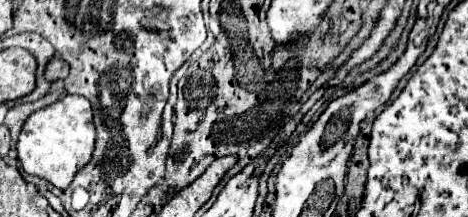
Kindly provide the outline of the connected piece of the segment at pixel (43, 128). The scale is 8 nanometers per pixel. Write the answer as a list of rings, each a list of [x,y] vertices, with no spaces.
[[[63,95],[55,103],[31,113],[17,141],[17,157],[29,175],[47,179],[59,189],[69,187],[75,173],[89,163],[95,145],[95,125],[91,103],[81,95]]]

